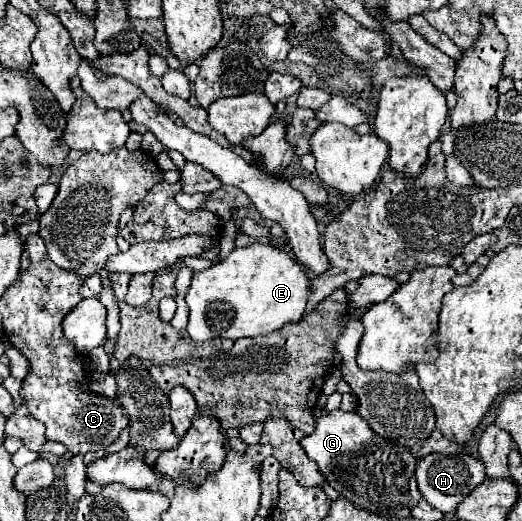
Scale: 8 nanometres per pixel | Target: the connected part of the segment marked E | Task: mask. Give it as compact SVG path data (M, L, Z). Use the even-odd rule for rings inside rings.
M254 242L246 248L234 248L222 262L192 274L192 286L186 290L190 308L186 330L196 342L270 334L288 322L298 322L306 310L308 296L310 278L306 268L272 244Z

